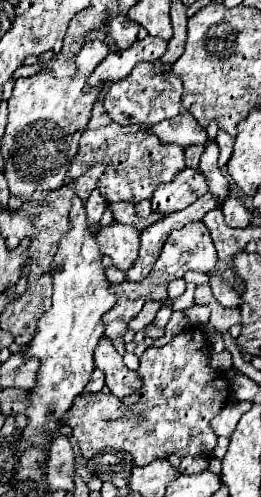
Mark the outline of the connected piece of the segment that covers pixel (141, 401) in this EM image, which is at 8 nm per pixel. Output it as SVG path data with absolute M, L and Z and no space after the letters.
M188 328L188 332L182 332L174 336L166 346L156 348L150 346L140 356L140 380L142 388L132 392L132 396L126 396L124 400L112 396L112 394L90 394L90 396L78 396L72 408L68 410L68 416L64 416L64 422L72 428L72 436L82 452L84 458L90 458L106 448L114 450L126 450L132 454L132 460L136 466L146 466L156 458L168 458L170 454L176 456L212 456L218 436L214 434L210 420L228 404L230 396L230 384L226 376L220 370L212 370L208 366L210 360L210 344L206 334L200 328Z

